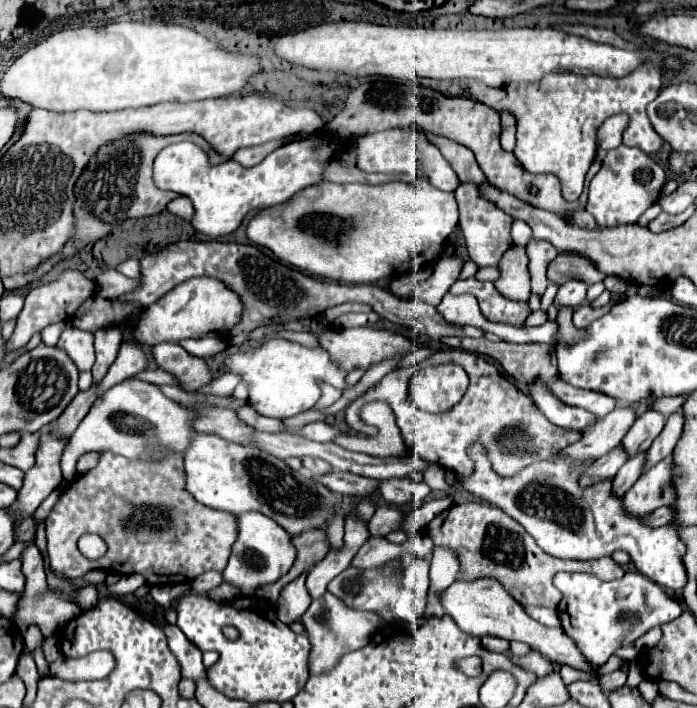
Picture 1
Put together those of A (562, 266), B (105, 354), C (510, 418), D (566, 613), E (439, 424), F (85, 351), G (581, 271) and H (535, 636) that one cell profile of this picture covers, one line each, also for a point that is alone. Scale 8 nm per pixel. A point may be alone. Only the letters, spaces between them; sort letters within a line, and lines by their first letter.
A G
B
C E
D
F
H

